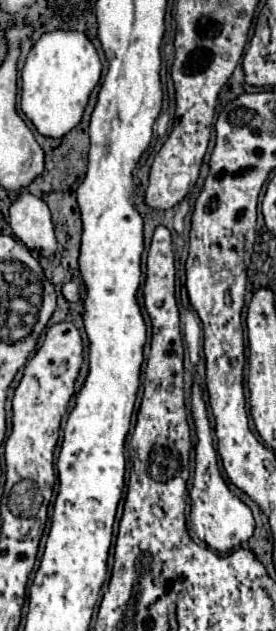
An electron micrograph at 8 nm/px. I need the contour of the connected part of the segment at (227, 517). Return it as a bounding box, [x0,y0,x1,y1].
[191,385,255,551]

